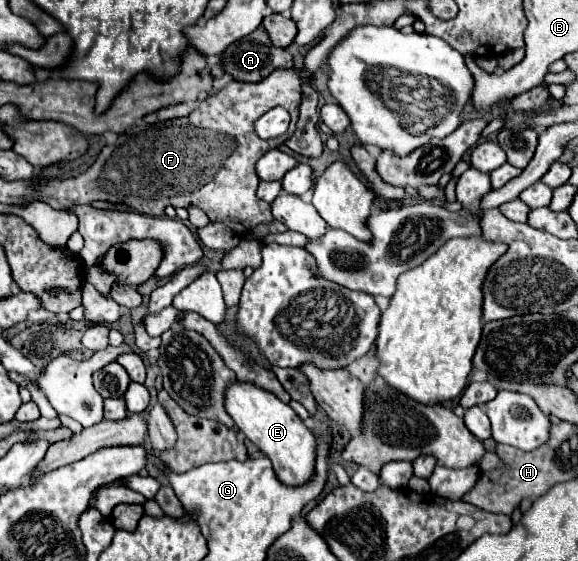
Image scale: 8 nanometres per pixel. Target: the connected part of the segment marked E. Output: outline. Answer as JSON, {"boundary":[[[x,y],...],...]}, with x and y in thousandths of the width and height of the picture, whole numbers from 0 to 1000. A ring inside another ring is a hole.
{"boundary":[[[407,677],[389,695],[389,727],[393,727],[396,742],[403,745],[407,759],[438,791],[445,791],[448,802],[472,824],[479,852],[490,863],[500,863],[500,866],[528,863],[535,856],[535,848],[542,848],[548,784],[500,720],[486,717],[476,702],[465,702],[462,695],[455,695],[441,684]]]}

